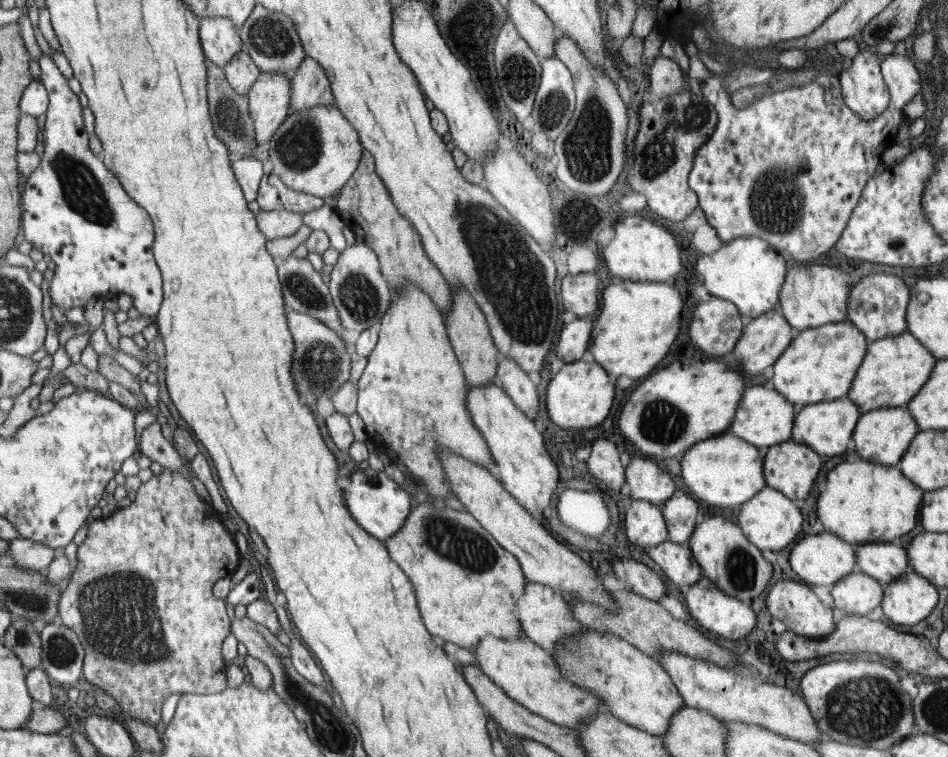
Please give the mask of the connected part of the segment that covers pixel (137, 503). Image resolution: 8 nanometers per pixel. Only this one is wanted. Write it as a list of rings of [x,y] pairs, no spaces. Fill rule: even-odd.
[[[164,468],[161,474],[153,475],[148,482],[140,485],[136,500],[128,508],[118,509],[111,517],[103,517],[90,524],[78,543],[78,563],[59,598],[58,615],[63,625],[71,628],[79,636],[79,641],[84,646],[82,685],[85,688],[106,691],[119,702],[126,717],[149,722],[153,727],[162,722],[162,704],[172,694],[204,695],[217,693],[226,688],[226,664],[222,658],[222,642],[230,634],[230,618],[226,614],[226,604],[222,599],[216,600],[214,587],[216,582],[231,578],[236,573],[240,558],[234,538],[230,538],[222,520],[214,518],[214,508],[198,496],[193,482],[188,482],[180,471]]]

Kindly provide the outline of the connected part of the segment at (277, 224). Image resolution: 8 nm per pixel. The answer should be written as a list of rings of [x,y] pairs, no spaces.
[[[289,210],[260,211],[256,220],[259,220],[260,232],[268,240],[296,234],[303,225],[303,217]]]

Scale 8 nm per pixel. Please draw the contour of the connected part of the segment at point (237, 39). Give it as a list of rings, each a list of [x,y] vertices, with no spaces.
[[[202,16],[200,40],[208,60],[220,67],[226,67],[244,48],[238,28],[225,16]]]

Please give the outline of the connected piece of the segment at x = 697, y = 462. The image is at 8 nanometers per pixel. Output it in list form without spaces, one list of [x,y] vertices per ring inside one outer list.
[[[726,432],[726,436],[696,443],[696,448],[692,446],[676,459],[680,462],[680,476],[686,488],[694,494],[694,498],[700,498],[720,508],[741,506],[754,498],[766,486],[758,450],[750,446],[746,440],[736,435],[728,436],[728,434],[731,433]]]

